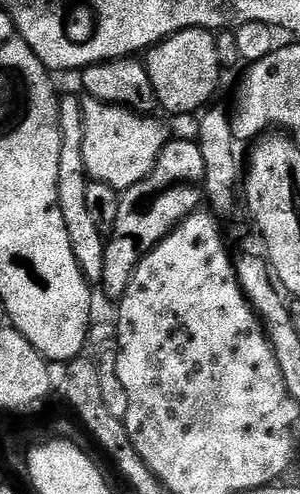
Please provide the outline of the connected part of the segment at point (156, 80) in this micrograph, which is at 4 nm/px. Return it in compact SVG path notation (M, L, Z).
M194 27L162 39L146 52L147 82L160 108L163 106L171 115L187 115L211 103L211 94L219 83L219 51L215 39L212 32Z

